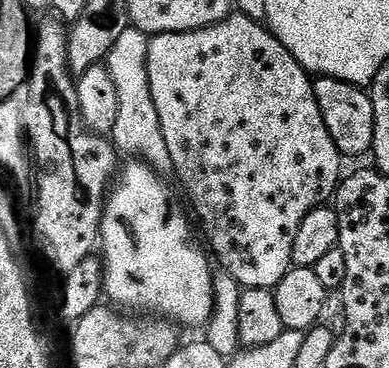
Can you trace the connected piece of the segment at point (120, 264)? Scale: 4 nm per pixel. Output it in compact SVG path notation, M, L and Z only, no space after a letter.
M131 160L127 167L122 167L121 173L118 175L117 181L112 185L107 195L107 205L103 208L103 223L99 229L101 235L101 261L103 263L103 288L106 297L111 297L110 301L114 303L116 307L125 308L128 306L128 311L131 312L142 312L147 316L154 316L156 319L166 319L170 323L178 324L180 327L183 326L199 326L199 328L206 327L207 323L211 318L211 314L214 311L214 280L216 275L211 272L212 263L209 261L208 255L205 253L204 247L197 243L191 242L195 238L195 234L191 231L192 219L189 217L188 211L185 209L184 203L178 202L175 199L175 194L162 182L164 180L155 170L151 169L143 160Z

